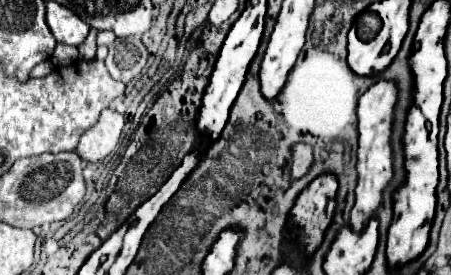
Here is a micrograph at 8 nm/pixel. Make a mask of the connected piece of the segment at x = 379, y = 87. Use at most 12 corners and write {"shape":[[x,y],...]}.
{"shape":[[394,82],[358,100],[358,186],[350,226],[362,230],[392,180]]}

